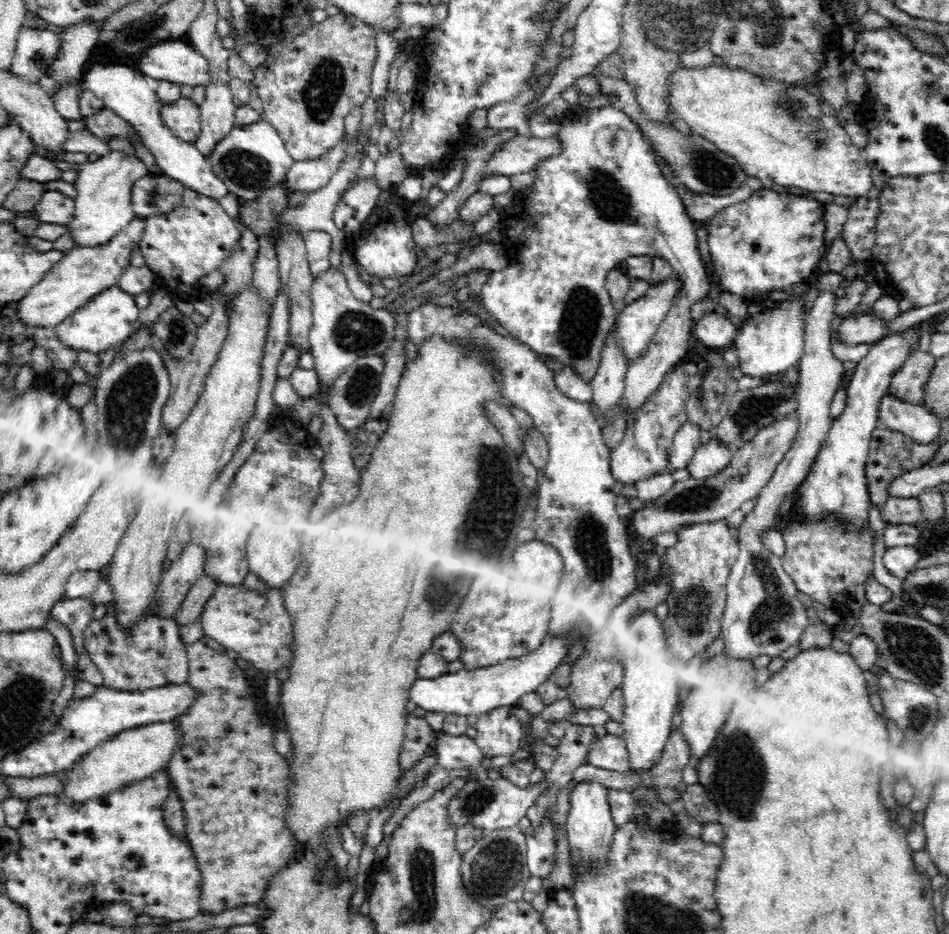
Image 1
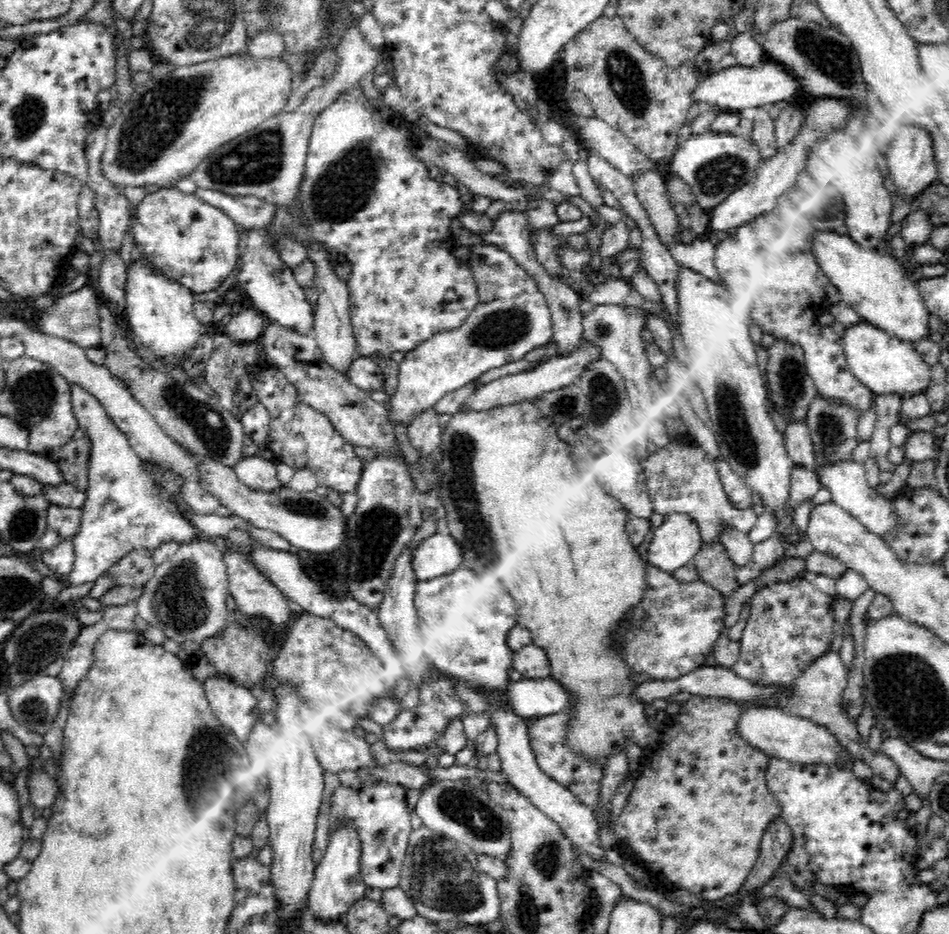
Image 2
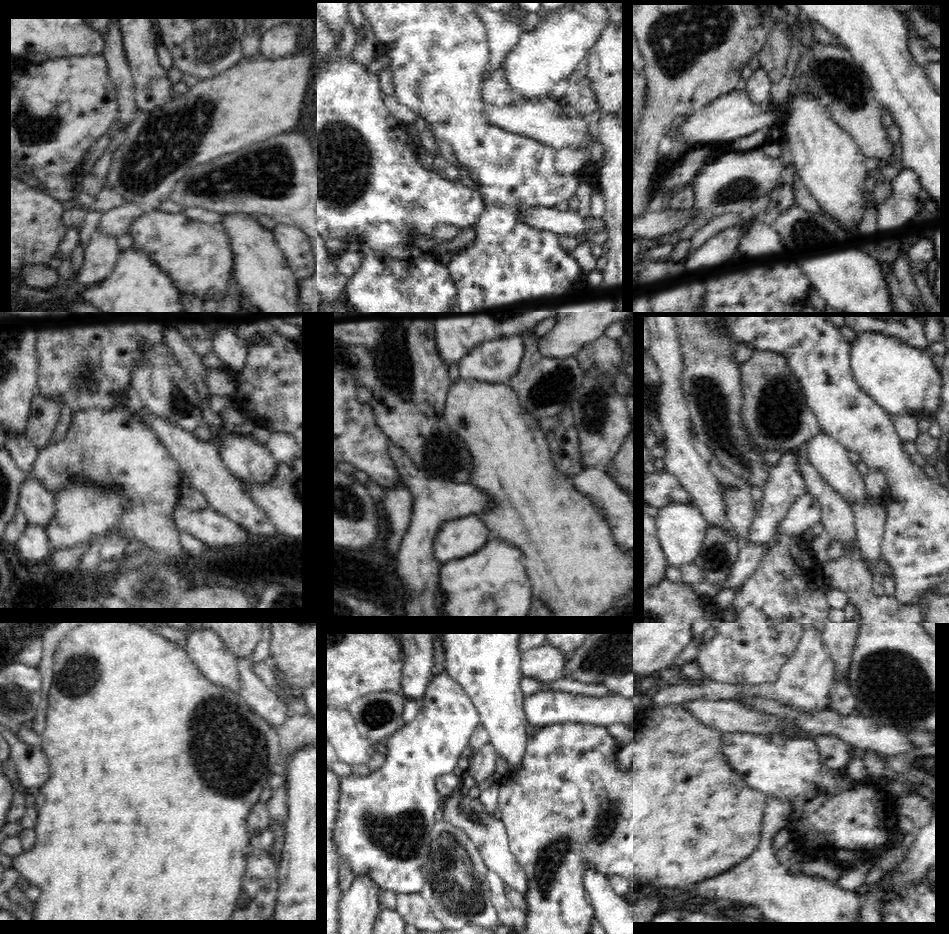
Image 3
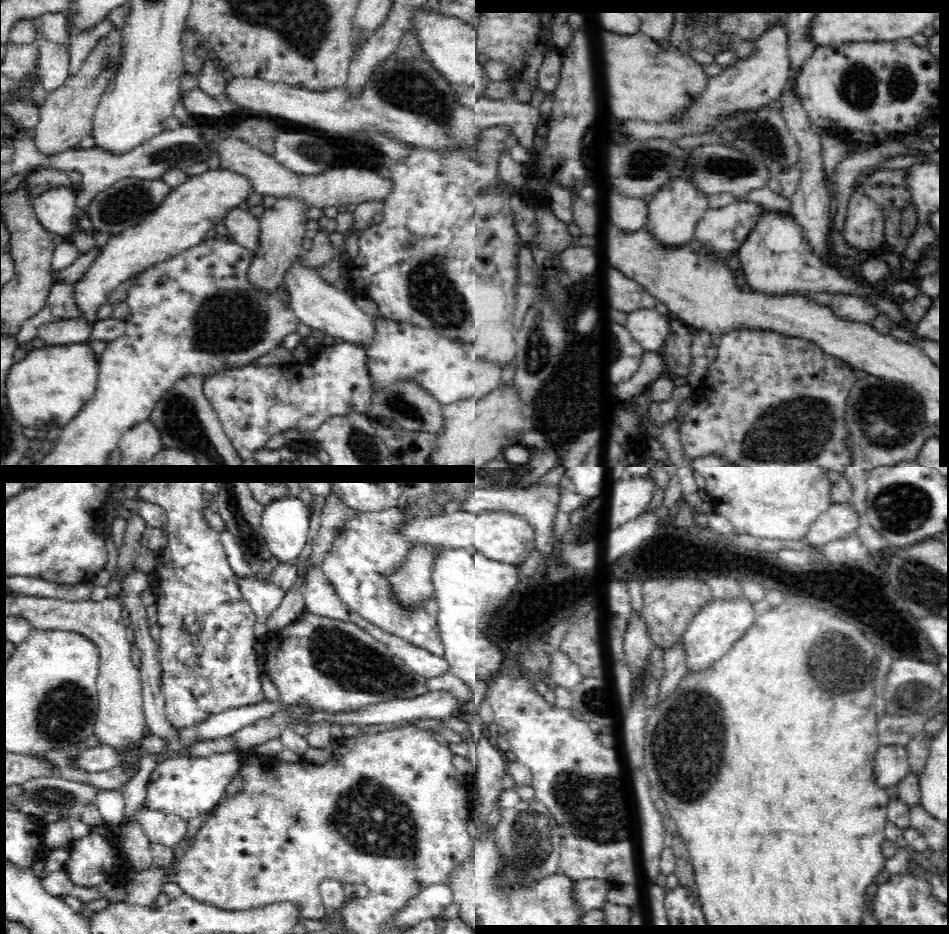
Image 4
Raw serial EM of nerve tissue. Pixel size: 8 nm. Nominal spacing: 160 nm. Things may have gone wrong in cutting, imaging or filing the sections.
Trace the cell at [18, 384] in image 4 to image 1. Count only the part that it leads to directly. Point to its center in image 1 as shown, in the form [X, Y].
[108, 318]

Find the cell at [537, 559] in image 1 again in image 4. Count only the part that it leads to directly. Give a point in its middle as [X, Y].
[501, 536]

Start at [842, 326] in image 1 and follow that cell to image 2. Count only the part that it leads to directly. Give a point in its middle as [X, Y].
[76, 319]

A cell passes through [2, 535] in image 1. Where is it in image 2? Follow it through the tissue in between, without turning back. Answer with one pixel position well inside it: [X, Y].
[847, 480]

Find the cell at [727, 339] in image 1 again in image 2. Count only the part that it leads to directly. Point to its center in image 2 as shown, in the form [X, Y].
[249, 325]

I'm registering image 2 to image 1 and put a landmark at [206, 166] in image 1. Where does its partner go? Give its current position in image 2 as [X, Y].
[752, 178]

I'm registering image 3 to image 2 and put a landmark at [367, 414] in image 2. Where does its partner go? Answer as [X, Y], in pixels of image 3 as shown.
[386, 390]

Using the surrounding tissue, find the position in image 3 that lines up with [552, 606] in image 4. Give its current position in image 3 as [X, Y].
[423, 604]

